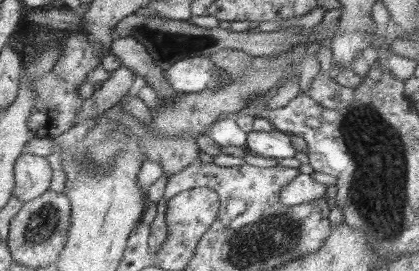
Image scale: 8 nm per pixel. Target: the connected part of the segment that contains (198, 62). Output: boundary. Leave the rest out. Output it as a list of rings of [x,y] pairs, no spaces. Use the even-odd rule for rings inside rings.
[[[187,57],[173,63],[165,70],[165,78],[177,94],[199,93],[213,89],[227,76],[225,70],[216,67],[210,57]]]

